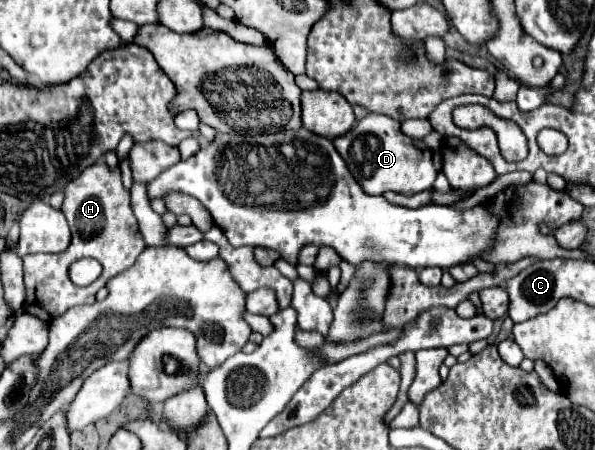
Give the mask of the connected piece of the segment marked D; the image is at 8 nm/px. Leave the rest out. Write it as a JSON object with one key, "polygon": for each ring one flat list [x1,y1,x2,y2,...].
{"polygon":[[369,113,345,135,341,135,341,139,333,141,351,175,357,179,361,189,367,191,367,195,383,195,385,189,393,189,403,195,415,195,431,189,437,179,437,169,431,161,431,149,421,139,403,135,399,125,401,123,395,119]]}

